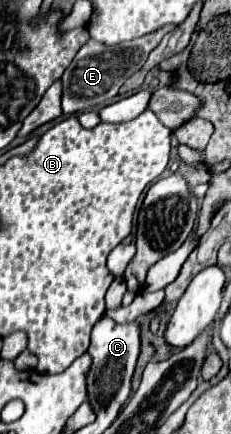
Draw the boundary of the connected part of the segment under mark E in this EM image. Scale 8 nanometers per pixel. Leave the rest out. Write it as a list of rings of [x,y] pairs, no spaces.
[[[167,24],[143,38],[135,38],[117,46],[107,46],[107,44],[99,44],[95,40],[89,40],[73,58],[73,62],[67,66],[65,74],[61,76],[63,82],[63,112],[71,114],[71,112],[79,112],[97,104],[103,104],[107,100],[111,100],[117,90],[121,88],[123,80],[129,78],[133,72],[141,70],[149,52],[161,42],[161,38],[175,29],[175,24]]]

